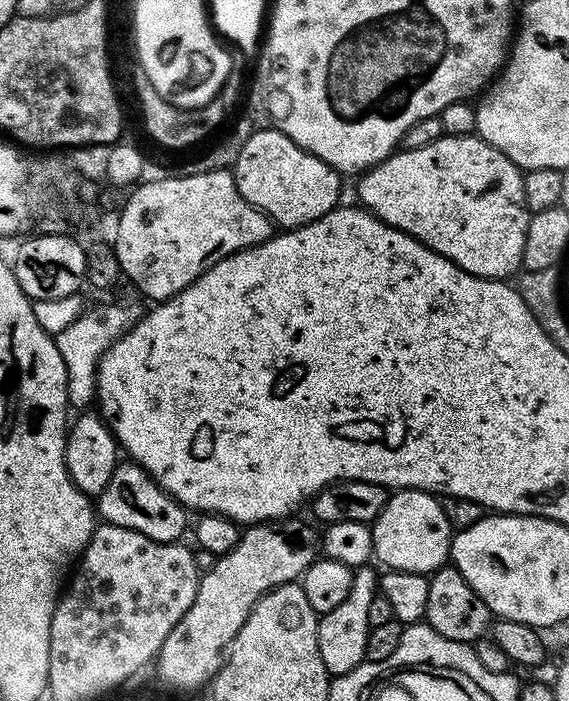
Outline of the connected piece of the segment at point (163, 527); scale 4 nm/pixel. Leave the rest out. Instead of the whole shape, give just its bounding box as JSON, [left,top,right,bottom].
[98,462,190,543]

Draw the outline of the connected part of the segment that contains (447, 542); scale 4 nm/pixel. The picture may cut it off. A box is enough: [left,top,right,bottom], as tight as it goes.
[371,488,454,574]

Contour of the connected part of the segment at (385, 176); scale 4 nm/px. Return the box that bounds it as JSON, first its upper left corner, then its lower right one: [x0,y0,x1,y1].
[356,135,530,280]

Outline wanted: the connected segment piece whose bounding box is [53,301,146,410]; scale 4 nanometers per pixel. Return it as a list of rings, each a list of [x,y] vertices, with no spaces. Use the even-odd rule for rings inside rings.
[[[139,302],[139,303],[138,303]],[[141,302],[114,304],[104,310],[89,309],[74,323],[60,331],[53,340],[66,365],[67,398],[71,409],[87,409],[94,400],[96,386],[96,368],[100,357],[118,338],[122,337],[144,317],[146,308]],[[80,408],[80,409],[76,409]]]

